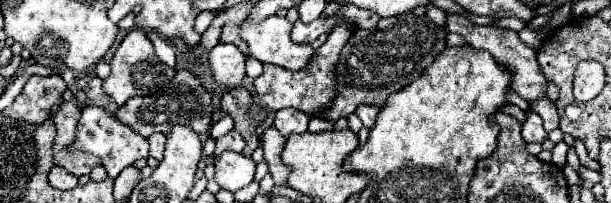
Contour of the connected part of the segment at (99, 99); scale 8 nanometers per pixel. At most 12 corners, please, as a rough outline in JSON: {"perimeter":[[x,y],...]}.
{"perimeter":[[99,77],[83,87],[89,105],[103,107],[107,113],[117,111],[115,103],[103,93]]}

